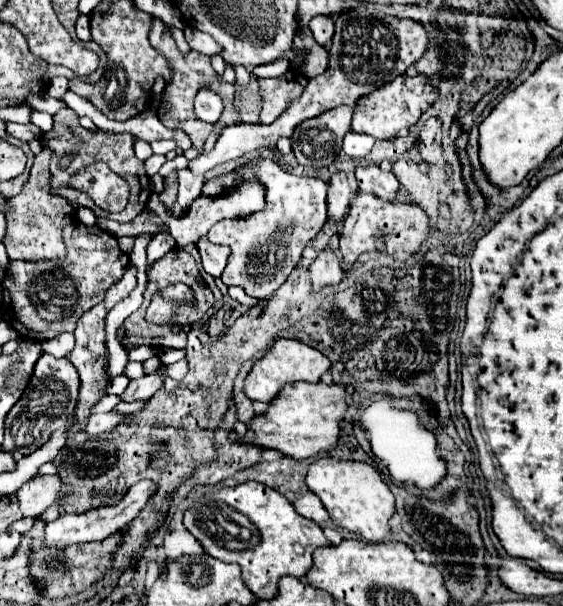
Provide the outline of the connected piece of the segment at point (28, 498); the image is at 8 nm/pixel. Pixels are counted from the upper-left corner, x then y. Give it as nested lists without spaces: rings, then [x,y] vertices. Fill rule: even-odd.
[[[42,475],[24,483],[16,493],[24,517],[42,515],[50,505],[54,505],[60,489],[62,479],[58,475]]]

